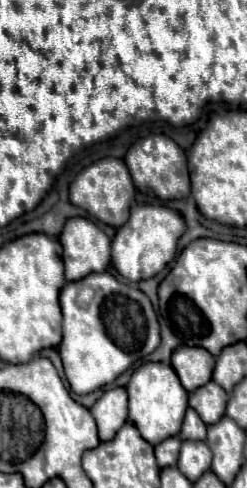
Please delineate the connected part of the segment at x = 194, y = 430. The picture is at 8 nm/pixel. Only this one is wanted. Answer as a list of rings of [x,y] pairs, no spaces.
[[[187,409],[179,439],[183,439],[183,441],[187,441],[187,439],[189,441],[205,441],[205,435],[207,435],[207,425],[201,421],[201,417],[193,409]]]

